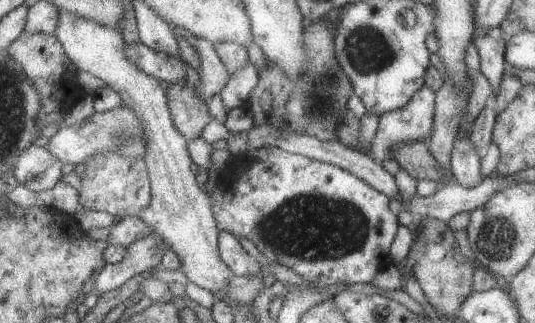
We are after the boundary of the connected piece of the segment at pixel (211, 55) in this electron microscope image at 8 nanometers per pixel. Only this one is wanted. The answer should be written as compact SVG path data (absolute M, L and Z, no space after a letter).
M172 26L178 38L186 37L199 50L203 60L203 69L200 72L202 85L195 86L195 93L210 101L213 95L221 94L224 87L229 85L232 73L225 65L215 42L196 36L181 26Z

